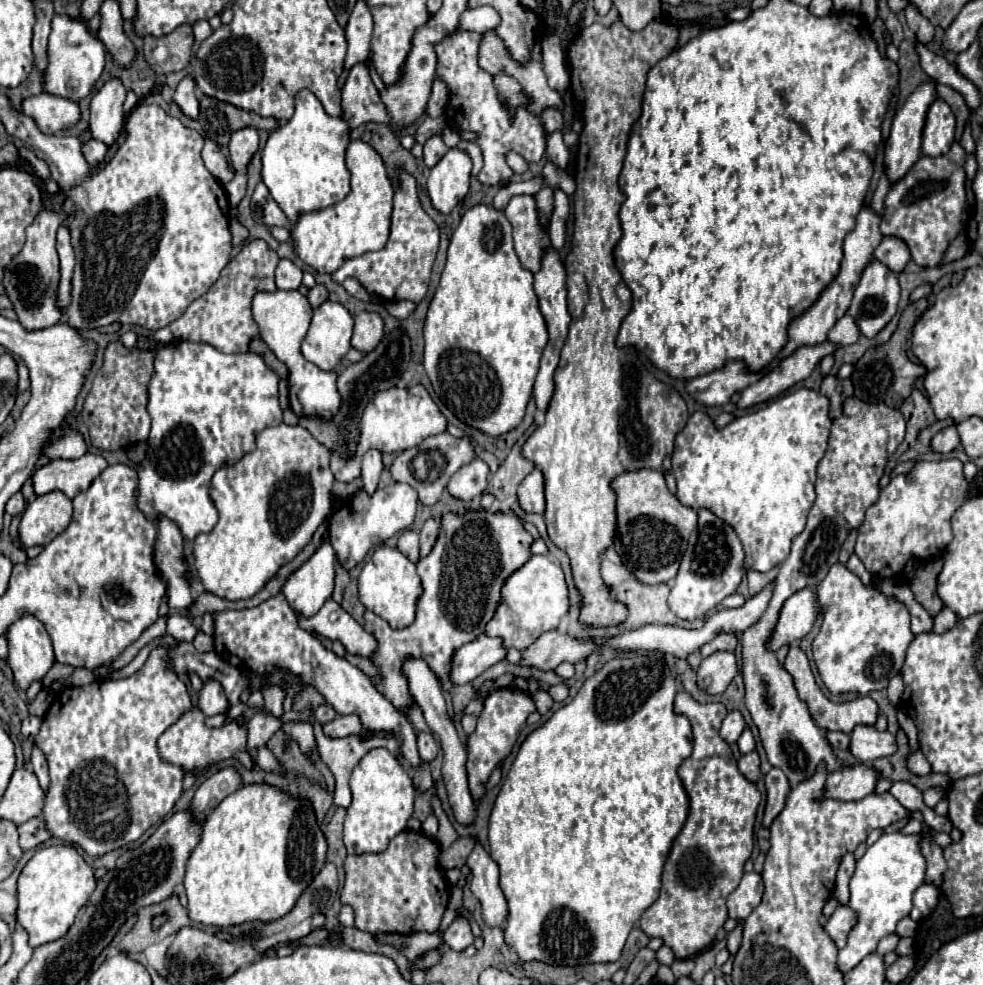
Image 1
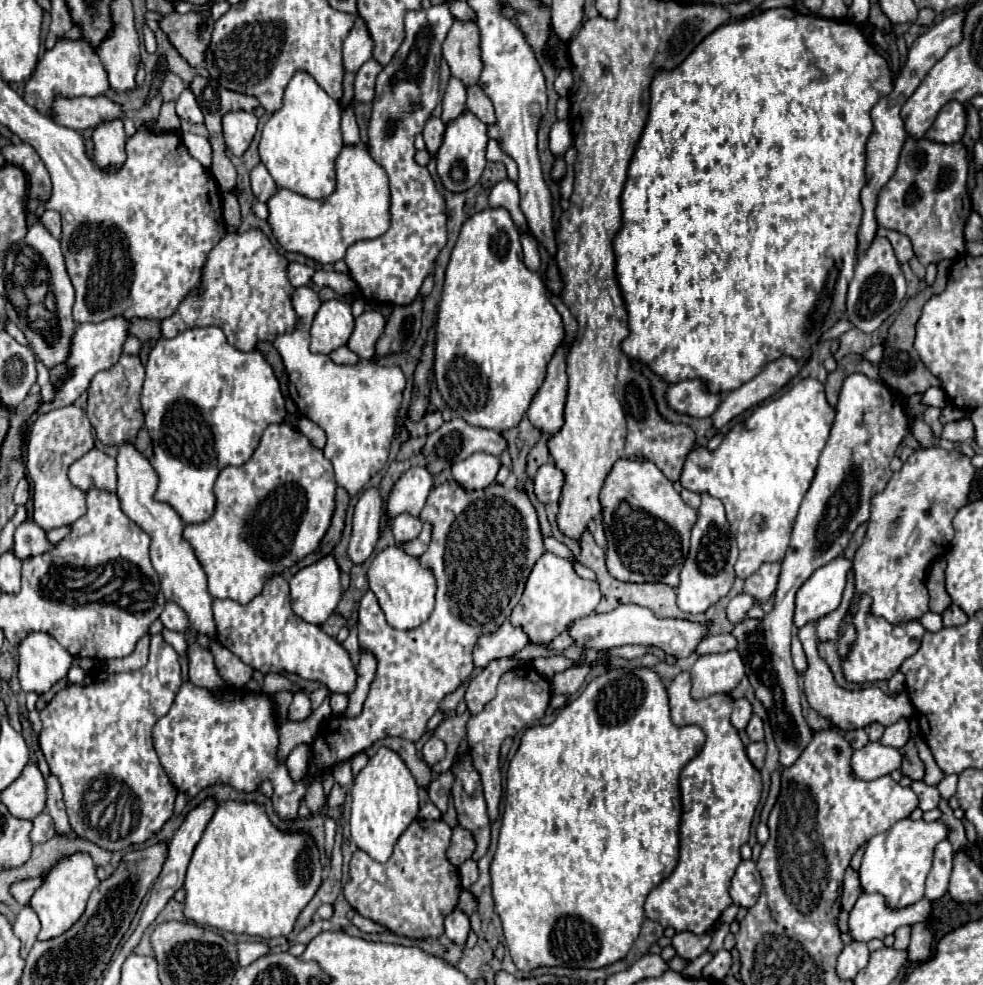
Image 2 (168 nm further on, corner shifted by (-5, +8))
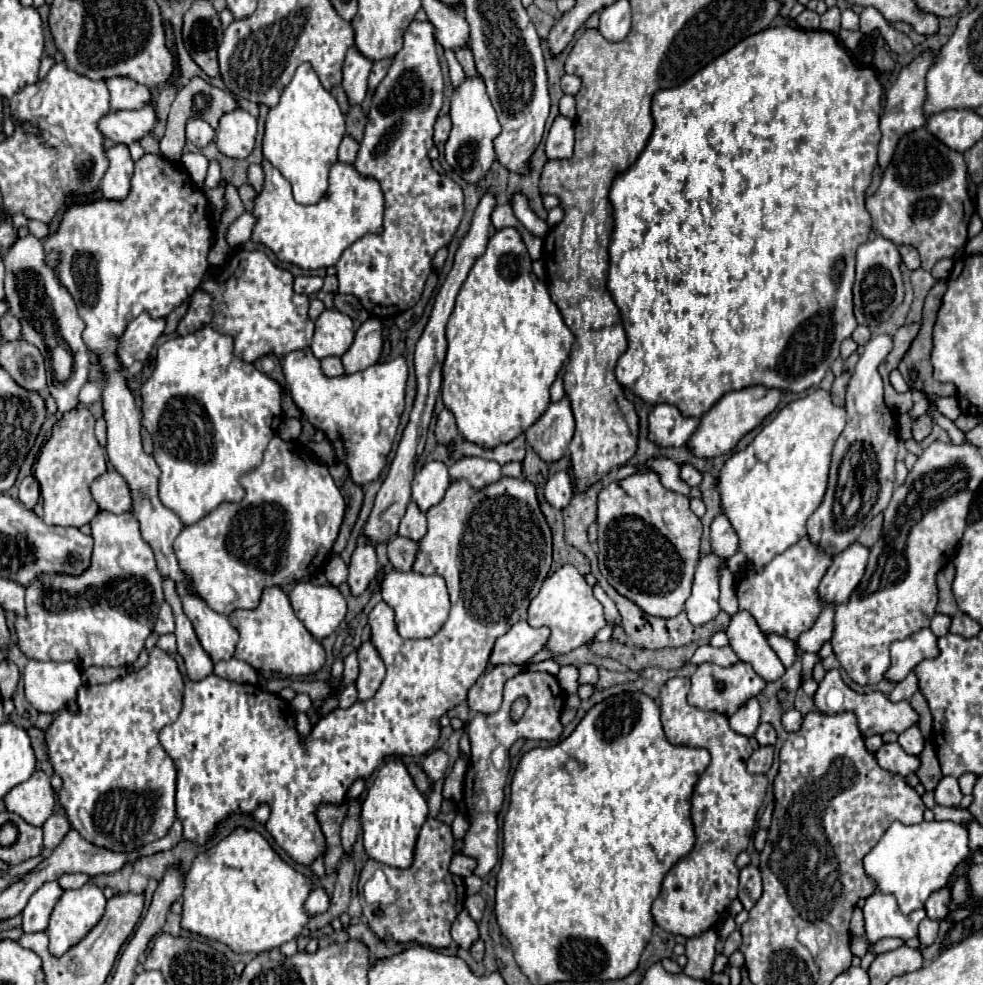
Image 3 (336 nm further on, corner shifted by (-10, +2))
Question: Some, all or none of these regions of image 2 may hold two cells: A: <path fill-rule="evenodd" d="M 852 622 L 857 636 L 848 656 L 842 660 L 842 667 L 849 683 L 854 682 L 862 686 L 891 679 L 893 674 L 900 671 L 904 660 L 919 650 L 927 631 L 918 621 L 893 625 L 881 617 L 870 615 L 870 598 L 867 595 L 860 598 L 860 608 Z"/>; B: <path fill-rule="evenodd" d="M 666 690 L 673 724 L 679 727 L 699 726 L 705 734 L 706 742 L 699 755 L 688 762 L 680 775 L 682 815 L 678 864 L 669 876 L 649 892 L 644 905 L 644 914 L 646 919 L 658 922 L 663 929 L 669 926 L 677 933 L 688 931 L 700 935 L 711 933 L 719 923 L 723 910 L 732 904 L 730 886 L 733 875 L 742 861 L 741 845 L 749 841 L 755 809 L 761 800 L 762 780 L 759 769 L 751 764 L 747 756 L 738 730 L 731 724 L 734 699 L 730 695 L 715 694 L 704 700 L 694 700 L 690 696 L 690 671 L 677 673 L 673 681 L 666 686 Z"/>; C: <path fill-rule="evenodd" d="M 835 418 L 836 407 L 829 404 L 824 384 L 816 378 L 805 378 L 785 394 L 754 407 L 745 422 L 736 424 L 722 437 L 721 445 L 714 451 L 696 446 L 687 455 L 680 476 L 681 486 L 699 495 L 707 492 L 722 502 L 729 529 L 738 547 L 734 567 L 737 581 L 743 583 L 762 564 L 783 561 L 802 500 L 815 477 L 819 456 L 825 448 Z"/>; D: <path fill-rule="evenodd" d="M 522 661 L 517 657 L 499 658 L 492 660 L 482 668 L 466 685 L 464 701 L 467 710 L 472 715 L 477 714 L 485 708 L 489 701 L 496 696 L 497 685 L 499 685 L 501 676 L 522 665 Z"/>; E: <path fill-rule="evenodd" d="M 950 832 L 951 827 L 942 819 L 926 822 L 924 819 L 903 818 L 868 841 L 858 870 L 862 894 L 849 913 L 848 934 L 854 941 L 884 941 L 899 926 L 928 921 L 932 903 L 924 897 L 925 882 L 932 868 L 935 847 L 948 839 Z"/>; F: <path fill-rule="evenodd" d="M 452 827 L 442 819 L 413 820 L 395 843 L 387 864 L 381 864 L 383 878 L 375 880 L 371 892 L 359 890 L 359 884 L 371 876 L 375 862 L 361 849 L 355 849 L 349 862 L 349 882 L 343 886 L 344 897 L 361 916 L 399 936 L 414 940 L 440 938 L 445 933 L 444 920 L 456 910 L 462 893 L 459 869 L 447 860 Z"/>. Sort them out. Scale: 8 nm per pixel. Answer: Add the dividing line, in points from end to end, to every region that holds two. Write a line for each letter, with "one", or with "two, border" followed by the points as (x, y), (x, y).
A: one
B: one
C: one
D: one
E: two, border (862, 891), (879, 893), (890, 907), (903, 907), (923, 897)
F: one

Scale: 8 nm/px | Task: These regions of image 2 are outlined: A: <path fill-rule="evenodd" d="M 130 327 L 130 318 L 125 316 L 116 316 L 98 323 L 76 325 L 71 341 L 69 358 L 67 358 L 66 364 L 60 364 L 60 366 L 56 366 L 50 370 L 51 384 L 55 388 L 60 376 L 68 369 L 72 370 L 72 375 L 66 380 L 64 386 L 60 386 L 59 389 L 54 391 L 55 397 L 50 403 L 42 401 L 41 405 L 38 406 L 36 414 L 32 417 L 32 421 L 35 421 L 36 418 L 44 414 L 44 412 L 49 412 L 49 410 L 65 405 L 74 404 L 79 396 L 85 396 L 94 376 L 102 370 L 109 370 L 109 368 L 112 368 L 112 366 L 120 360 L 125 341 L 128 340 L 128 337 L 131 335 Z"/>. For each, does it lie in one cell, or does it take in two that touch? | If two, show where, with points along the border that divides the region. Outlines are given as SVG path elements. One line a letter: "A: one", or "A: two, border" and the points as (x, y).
A: one

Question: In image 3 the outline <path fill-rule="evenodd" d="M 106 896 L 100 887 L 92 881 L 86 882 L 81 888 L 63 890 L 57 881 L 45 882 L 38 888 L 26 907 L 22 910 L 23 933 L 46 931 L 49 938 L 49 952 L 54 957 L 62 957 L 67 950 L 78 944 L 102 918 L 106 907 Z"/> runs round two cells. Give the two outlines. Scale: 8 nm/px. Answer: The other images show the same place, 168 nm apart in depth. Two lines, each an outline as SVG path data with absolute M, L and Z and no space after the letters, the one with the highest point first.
M57 881L45 882L38 888L26 907L22 910L23 933L44 932L49 924L50 914L56 905L56 901L61 898L63 889Z
M92 881L86 882L81 888L63 890L61 898L50 914L46 935L49 938L49 952L54 957L62 957L67 950L78 944L102 918L106 907L106 896L100 887Z

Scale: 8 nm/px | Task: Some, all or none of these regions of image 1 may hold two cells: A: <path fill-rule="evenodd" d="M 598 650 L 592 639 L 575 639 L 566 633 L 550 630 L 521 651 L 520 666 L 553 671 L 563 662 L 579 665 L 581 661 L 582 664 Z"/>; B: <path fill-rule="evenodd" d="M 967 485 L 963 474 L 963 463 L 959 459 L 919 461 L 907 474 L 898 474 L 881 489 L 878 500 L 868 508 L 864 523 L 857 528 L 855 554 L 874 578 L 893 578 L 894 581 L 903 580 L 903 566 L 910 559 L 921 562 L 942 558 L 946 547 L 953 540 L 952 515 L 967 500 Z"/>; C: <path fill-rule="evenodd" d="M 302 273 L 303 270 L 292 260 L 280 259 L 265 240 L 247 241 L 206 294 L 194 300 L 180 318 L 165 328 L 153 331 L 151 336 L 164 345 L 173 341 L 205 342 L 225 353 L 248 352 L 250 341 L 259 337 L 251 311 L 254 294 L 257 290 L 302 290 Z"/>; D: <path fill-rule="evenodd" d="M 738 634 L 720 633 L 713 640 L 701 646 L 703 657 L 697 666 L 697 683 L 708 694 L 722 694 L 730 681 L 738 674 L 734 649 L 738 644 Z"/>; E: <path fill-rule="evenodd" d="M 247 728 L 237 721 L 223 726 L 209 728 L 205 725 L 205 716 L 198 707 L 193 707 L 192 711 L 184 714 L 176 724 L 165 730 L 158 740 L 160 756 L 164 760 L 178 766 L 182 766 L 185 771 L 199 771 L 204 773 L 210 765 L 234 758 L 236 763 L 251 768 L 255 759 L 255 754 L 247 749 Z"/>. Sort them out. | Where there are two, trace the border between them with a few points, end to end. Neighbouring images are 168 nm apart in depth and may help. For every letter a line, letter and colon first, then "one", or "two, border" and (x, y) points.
A: one
B: one
C: two, border (281, 259), (277, 262), (274, 271), (276, 289)
D: two, border (732, 652), (726, 649), (719, 649), (703, 657)
E: one

